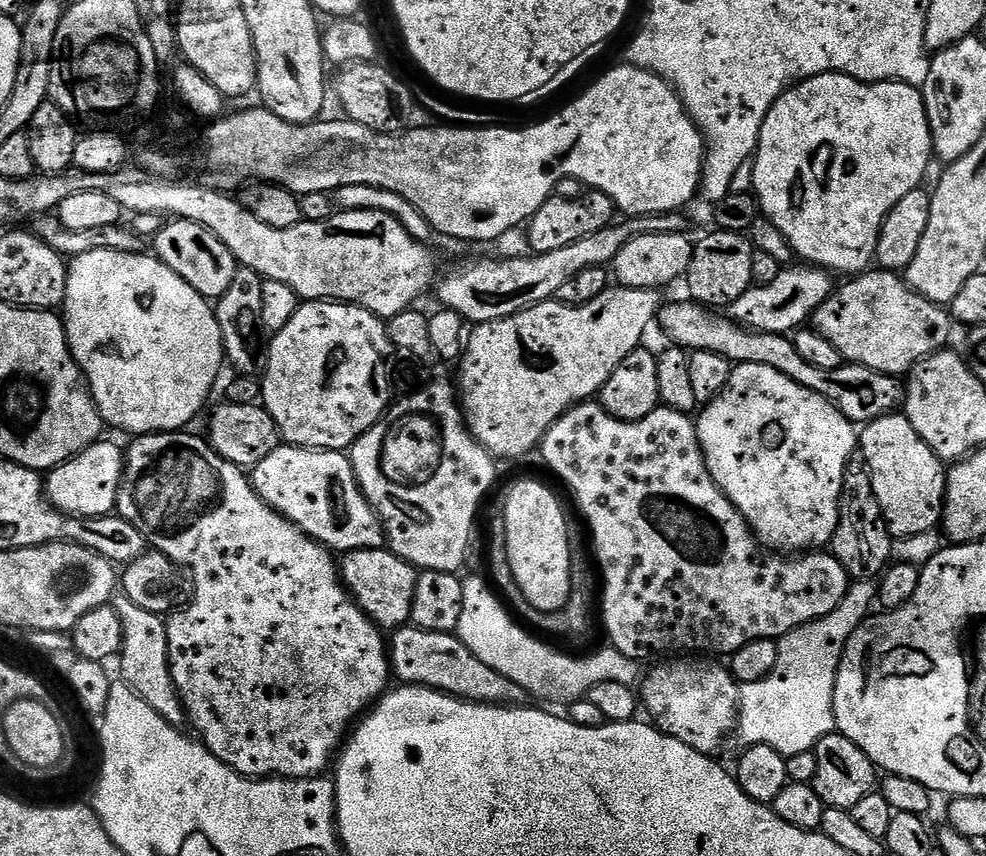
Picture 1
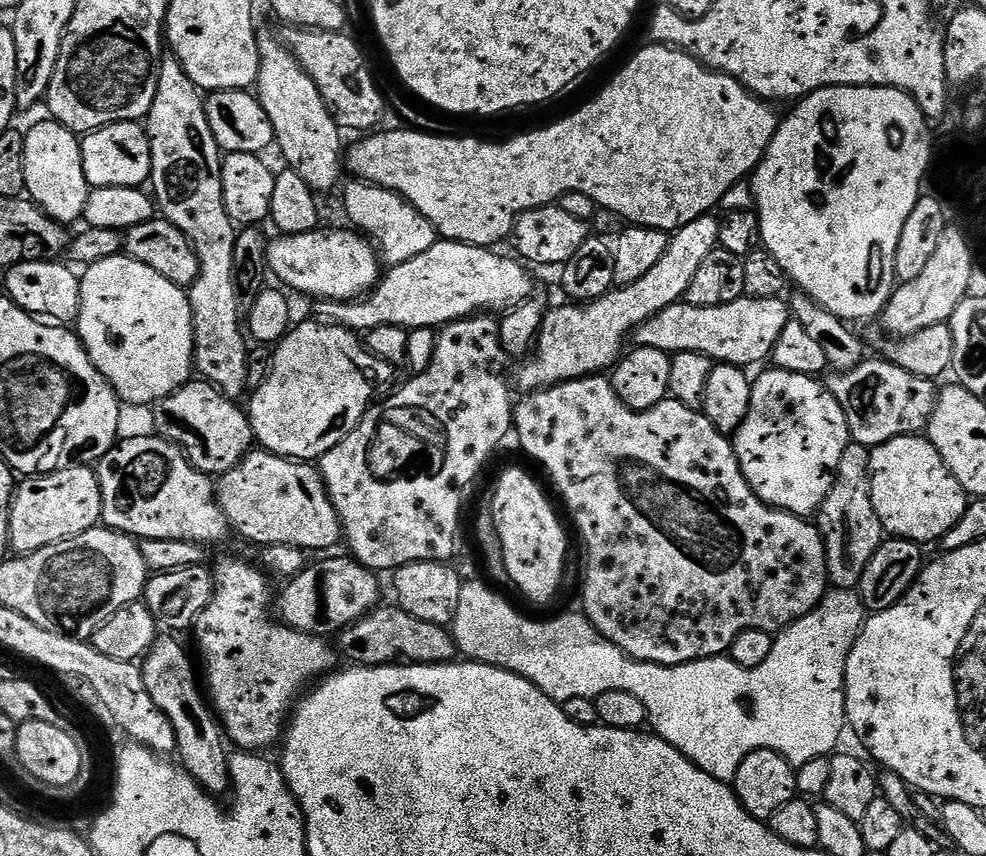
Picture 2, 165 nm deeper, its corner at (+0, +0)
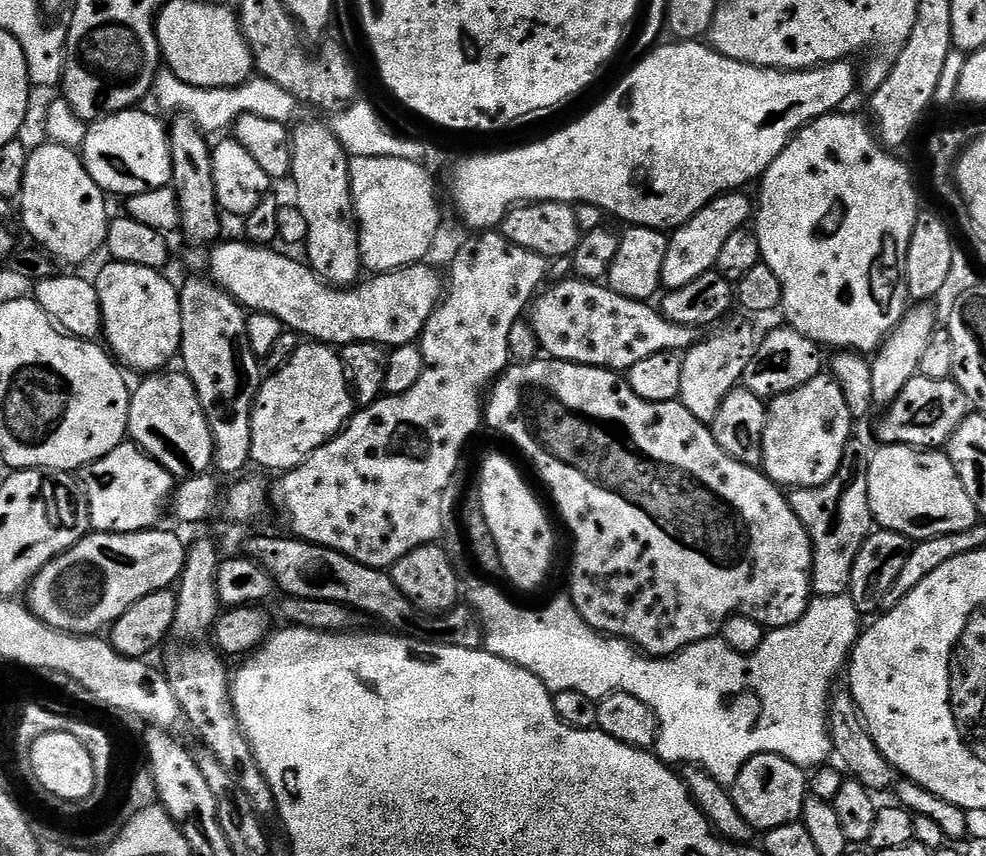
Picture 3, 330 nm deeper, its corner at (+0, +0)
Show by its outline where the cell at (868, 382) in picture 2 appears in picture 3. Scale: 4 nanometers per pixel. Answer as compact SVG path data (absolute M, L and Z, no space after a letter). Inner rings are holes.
M917 375L906 382L906 390L894 398L892 404L883 409L884 417L876 424L876 436L881 445L905 444L911 448L940 450L947 445L949 438L962 426L970 414L968 395L955 380L939 380Z

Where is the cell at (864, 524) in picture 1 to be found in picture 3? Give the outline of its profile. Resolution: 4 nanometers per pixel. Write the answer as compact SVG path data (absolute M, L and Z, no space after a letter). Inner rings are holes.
M859 438L848 441L844 457L830 482L817 488L793 488L787 493L788 505L798 514L798 522L812 543L812 590L816 596L842 596L852 587L858 550L874 531L870 502L866 494L867 448Z

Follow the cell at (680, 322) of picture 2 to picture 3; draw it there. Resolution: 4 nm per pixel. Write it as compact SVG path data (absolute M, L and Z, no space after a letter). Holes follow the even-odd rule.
M571 279L549 283L530 308L536 340L553 360L610 368L624 374L634 362L642 362L642 358L650 358L650 354L680 354L698 339L697 329L670 322L651 303L622 298L622 294L614 294L604 282Z

